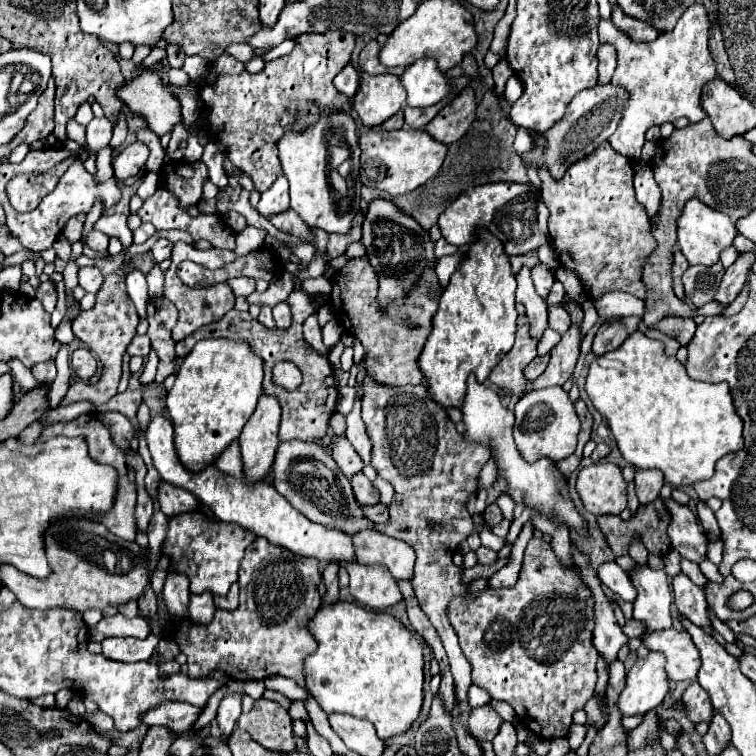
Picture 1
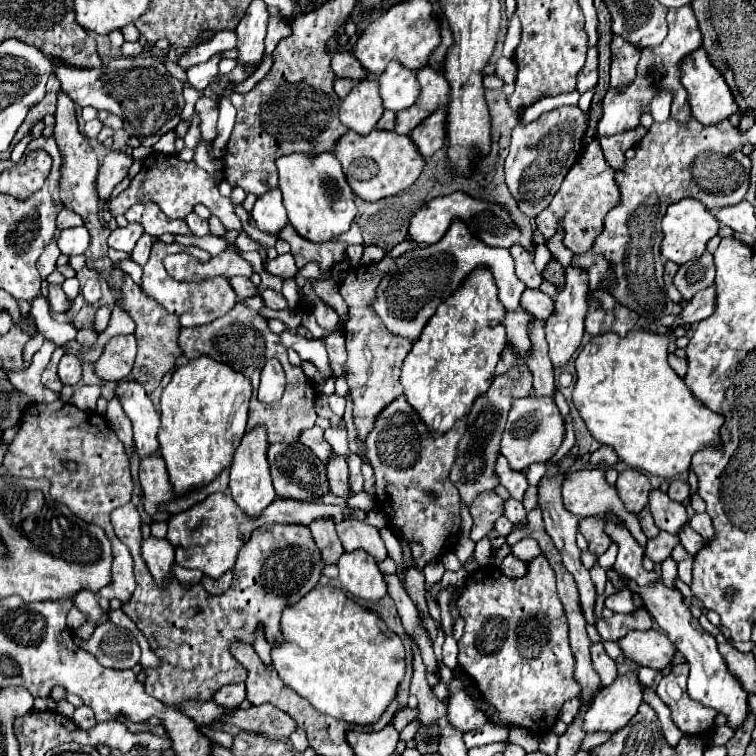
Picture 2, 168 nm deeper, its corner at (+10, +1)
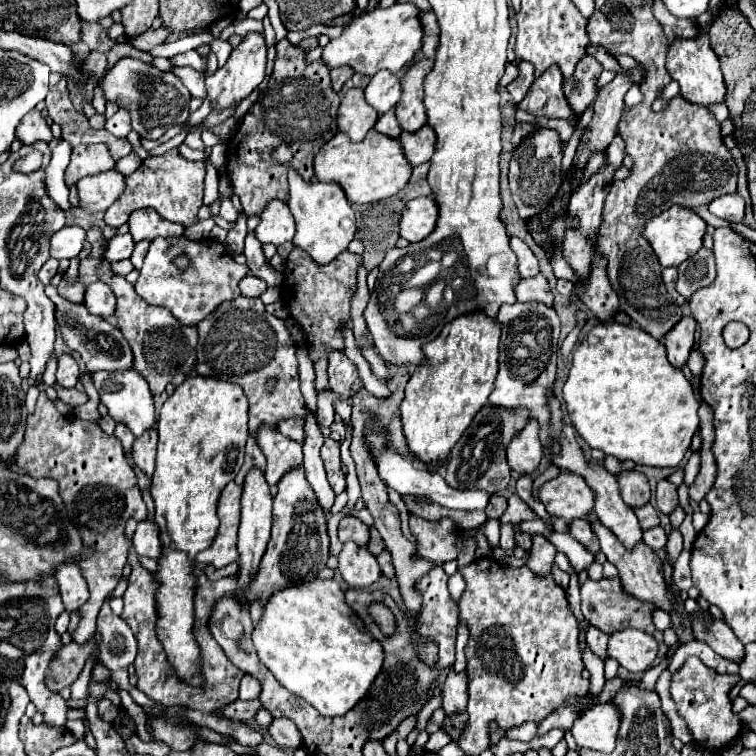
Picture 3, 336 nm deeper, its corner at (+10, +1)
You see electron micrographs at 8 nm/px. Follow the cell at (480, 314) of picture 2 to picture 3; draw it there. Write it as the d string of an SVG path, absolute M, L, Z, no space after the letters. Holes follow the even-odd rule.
M473 311L455 317L431 343L423 345L425 361L411 373L399 409L411 453L431 471L437 469L439 459L449 455L475 413L487 403L499 371L499 339L501 325L497 319Z

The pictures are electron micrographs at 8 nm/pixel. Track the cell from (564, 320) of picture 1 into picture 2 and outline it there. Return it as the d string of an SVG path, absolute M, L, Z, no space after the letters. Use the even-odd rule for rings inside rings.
M525 289L521 295L521 307L531 311L537 319L547 321L549 313L553 313L553 299L539 289Z

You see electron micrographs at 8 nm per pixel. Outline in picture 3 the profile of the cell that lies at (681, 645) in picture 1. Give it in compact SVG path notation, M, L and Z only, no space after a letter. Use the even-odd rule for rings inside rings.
M623 629L611 635L607 653L609 657L617 659L621 667L633 673L643 673L653 665L659 653L659 645L649 633L637 629Z

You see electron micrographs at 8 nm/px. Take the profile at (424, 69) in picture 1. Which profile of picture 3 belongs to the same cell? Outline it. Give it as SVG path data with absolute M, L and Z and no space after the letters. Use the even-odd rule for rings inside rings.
M387 69L379 71L371 83L365 87L365 99L369 105L377 109L379 115L393 109L401 99L401 83L395 73L389 73Z

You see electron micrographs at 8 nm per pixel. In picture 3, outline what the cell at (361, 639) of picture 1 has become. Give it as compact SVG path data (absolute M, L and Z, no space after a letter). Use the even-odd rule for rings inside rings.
M315 579L301 587L289 587L275 593L263 609L263 617L253 631L253 645L259 661L275 675L275 679L295 693L297 697L311 703L321 715L335 717L351 711L371 689L377 673L383 665L383 645L369 637L363 623L355 623L353 609L345 603L343 589L333 579Z

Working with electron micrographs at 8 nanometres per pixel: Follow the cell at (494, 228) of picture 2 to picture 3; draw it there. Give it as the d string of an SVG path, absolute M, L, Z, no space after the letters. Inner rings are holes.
M417 197L407 203L401 215L401 231L399 235L407 241L423 241L437 225L439 205L433 197Z

